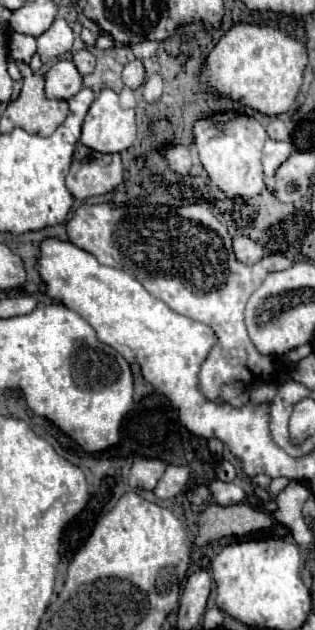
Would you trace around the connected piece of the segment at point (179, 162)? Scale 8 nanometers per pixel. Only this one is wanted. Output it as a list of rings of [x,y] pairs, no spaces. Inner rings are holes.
[[[173,145],[173,147],[167,147],[163,151],[163,155],[165,155],[169,167],[175,169],[175,173],[179,173],[179,175],[187,175],[189,173],[189,169],[193,165],[193,157],[191,157],[191,153],[189,153],[187,147]]]

